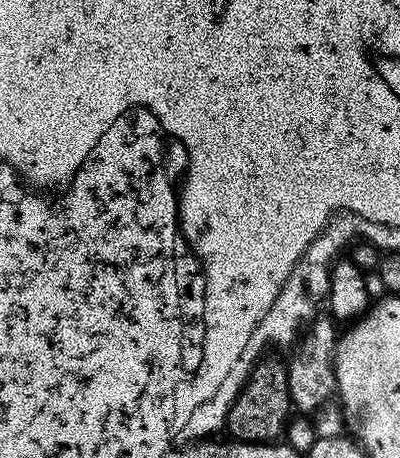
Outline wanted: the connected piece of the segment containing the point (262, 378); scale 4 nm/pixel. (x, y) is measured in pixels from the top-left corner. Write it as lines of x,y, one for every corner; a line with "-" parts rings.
258,359
248,376
245,386
237,394
226,418
226,431
234,441
270,442
284,435
285,427
292,413
290,389
287,388
286,363
281,359

